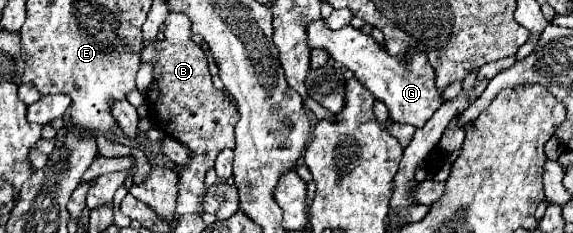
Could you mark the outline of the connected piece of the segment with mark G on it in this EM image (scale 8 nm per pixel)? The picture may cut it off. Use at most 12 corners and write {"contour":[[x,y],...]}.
{"contour":[[307,25],[309,49],[331,59],[419,127],[441,107],[425,53],[411,63],[351,25]]}

